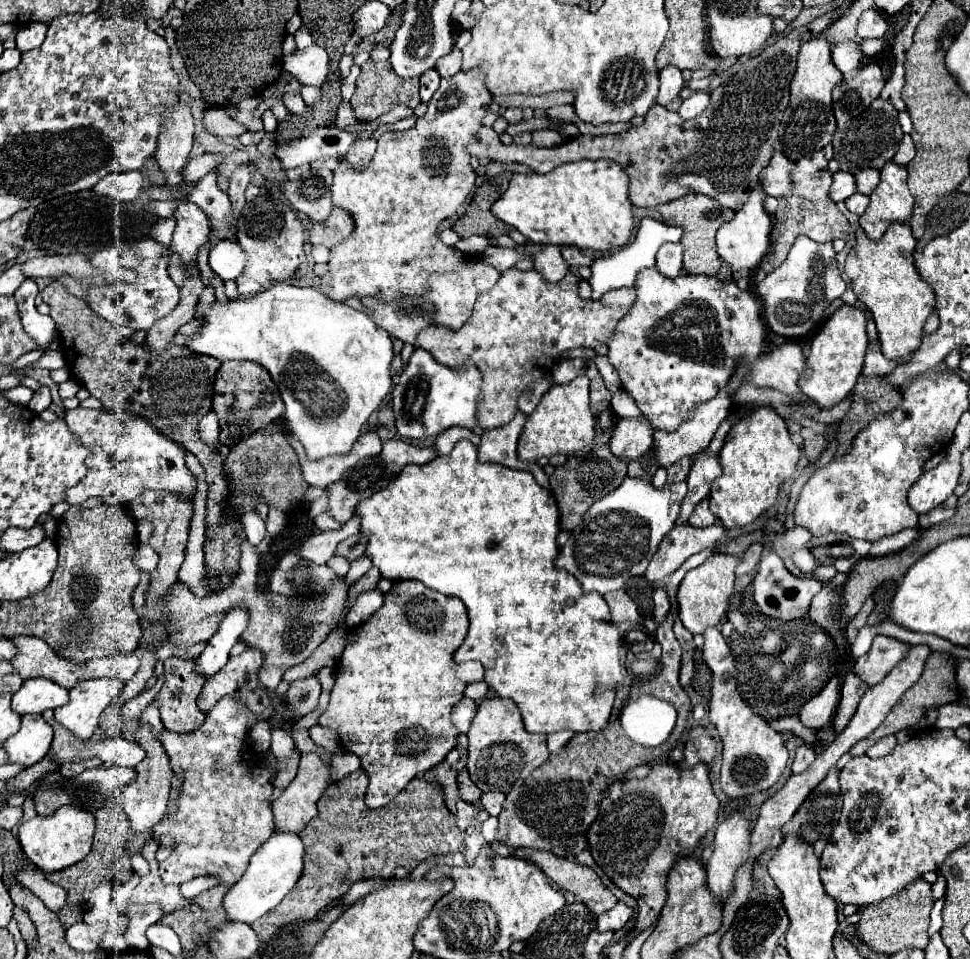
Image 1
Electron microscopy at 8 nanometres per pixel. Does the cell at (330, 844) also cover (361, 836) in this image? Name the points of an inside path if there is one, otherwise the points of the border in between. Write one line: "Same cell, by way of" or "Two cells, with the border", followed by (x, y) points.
Same cell, by way of (342, 837)

